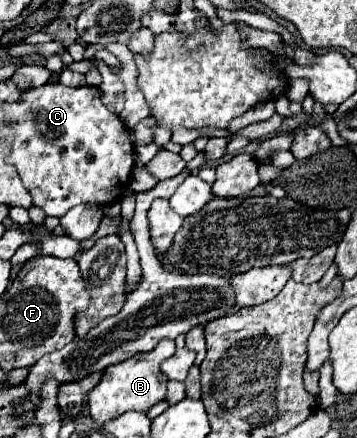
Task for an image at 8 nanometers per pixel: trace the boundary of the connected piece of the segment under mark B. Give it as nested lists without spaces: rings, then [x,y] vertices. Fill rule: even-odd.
[[[163,339],[163,341],[157,343],[157,347],[153,351],[135,353],[135,355],[123,359],[121,363],[109,365],[101,373],[101,381],[87,395],[91,417],[95,421],[109,421],[109,419],[113,419],[113,417],[117,417],[125,411],[143,411],[145,413],[155,403],[163,401],[167,377],[161,373],[159,365],[161,365],[163,359],[171,357],[173,353],[175,353],[175,341]]]

